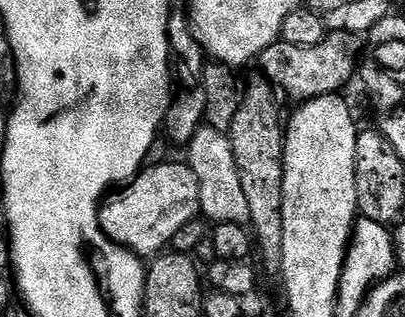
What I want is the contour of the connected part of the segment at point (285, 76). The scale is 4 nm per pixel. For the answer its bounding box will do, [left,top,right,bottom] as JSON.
[257,32,359,104]

